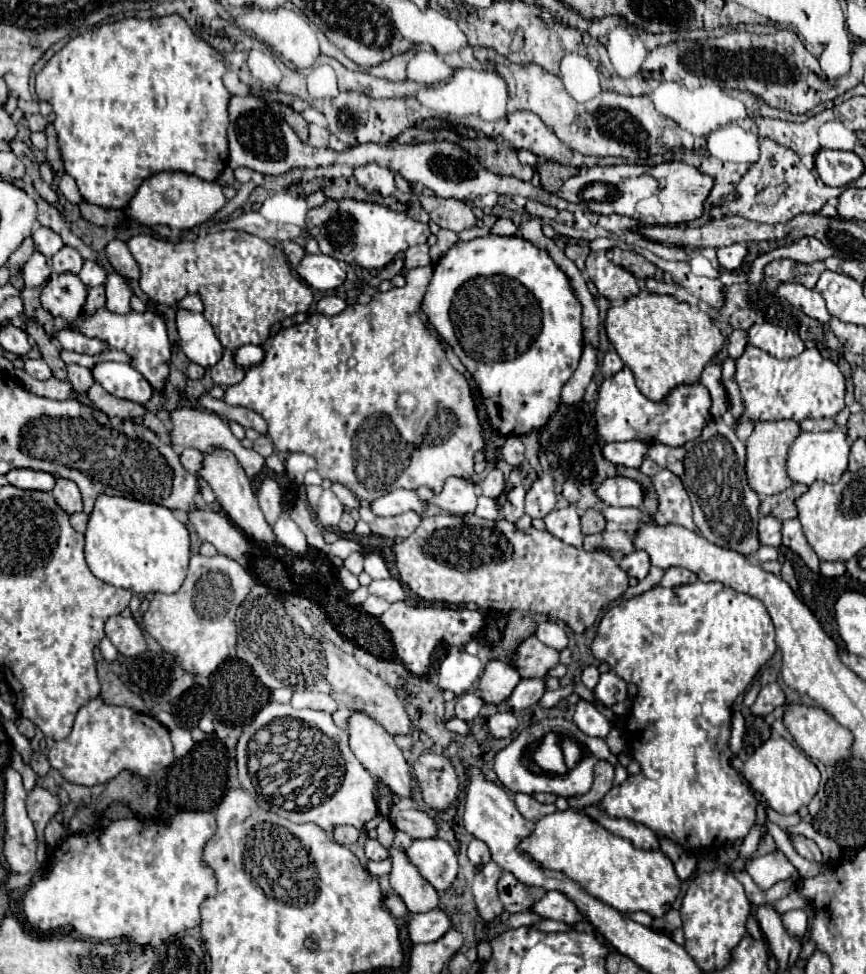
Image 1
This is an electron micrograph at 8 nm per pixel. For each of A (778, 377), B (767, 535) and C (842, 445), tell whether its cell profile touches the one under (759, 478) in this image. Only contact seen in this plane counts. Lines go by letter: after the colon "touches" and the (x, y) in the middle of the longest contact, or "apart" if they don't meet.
A: touches (778, 420)
B: apart
C: touches (786, 458)

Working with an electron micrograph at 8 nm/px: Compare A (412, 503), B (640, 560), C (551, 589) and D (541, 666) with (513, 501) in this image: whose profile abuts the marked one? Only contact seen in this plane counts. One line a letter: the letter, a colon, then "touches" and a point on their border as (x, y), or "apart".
A: apart
B: apart
C: touches (508, 520)
D: apart

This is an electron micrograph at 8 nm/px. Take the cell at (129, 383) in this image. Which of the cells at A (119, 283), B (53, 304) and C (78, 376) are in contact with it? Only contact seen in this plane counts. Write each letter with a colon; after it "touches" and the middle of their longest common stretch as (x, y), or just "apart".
A: apart
B: apart
C: touches (92, 375)

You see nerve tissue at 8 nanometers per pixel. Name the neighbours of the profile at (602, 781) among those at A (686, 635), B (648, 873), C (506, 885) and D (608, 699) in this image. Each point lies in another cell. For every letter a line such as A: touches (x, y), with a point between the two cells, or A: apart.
A: touches (605, 793)
B: touches (576, 808)
C: apart
D: apart

